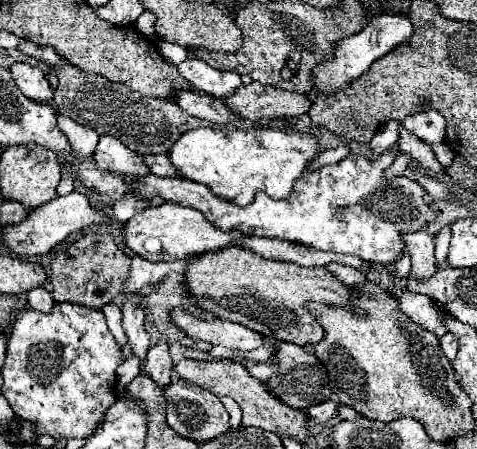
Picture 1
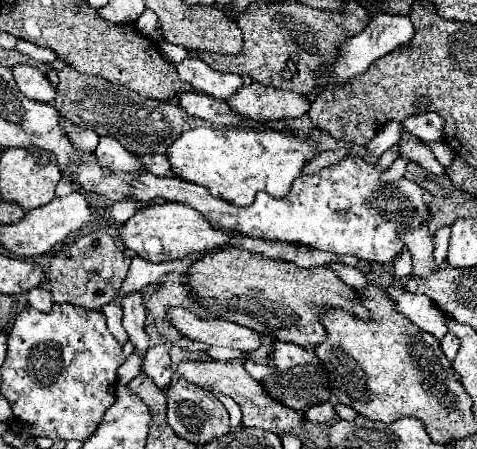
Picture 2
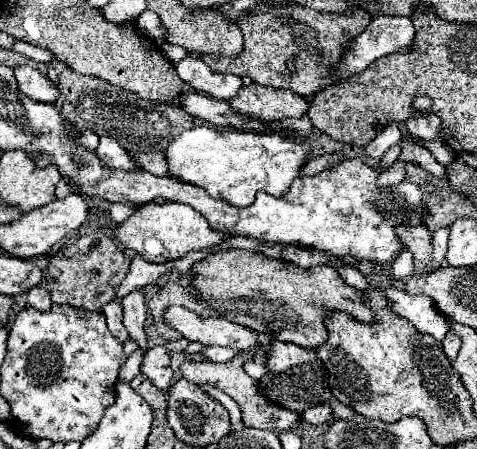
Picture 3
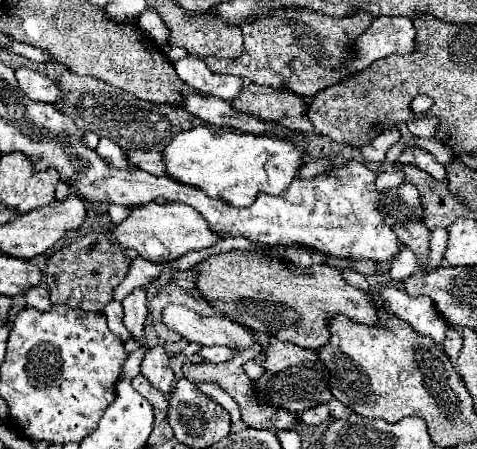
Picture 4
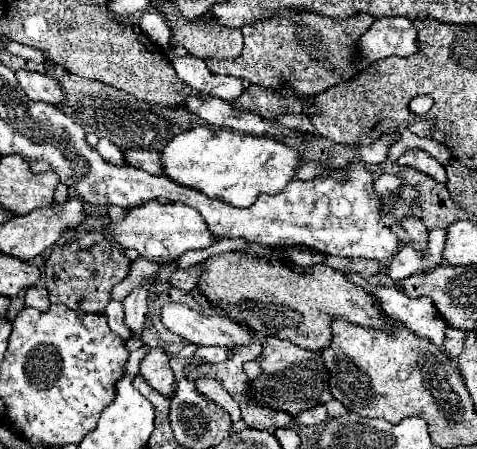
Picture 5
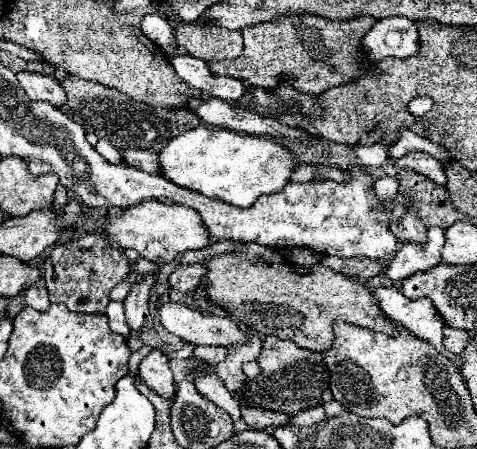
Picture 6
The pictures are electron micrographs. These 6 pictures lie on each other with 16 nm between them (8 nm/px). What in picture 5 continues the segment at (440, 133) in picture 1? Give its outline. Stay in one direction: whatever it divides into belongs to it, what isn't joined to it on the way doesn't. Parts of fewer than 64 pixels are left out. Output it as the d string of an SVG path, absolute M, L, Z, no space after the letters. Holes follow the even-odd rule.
M422 118L422 120L416 120L412 124L408 124L410 132L414 132L416 136L422 136L422 138L432 138L432 128L436 126L436 120L432 118Z

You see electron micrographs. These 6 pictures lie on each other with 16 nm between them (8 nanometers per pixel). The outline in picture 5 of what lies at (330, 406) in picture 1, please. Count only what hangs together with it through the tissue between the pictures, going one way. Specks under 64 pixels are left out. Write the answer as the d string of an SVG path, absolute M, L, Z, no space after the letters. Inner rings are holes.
M316 406L316 408L310 408L310 410L302 412L302 414L298 414L298 416L294 418L294 422L296 422L298 426L316 426L316 424L326 422L328 418L330 418L330 416L328 416L328 412L326 412L326 406Z

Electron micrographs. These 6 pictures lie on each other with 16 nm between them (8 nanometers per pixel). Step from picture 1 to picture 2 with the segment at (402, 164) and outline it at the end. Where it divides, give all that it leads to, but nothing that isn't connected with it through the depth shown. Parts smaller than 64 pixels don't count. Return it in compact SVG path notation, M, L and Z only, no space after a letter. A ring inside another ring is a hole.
M399 156L389 169L382 174L382 184L392 184L396 180L403 178L406 172L406 166L410 162L408 159Z

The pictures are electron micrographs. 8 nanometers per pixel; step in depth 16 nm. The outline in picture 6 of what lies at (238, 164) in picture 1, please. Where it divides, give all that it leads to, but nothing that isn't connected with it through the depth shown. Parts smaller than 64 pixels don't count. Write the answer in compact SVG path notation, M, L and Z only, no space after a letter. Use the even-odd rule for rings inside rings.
M198 126L172 138L160 152L162 174L178 186L202 192L208 198L248 208L260 194L282 192L298 166L294 150L262 136L242 136L234 130Z

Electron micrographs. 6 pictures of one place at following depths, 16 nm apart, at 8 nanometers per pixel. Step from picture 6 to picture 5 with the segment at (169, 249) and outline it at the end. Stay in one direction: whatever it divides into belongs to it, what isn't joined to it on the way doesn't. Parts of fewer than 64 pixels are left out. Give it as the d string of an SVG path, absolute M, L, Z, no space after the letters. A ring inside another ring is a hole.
M150 200L146 204L134 206L128 216L120 222L110 222L108 226L112 238L122 248L134 248L142 258L166 264L176 258L180 258L188 250L202 250L218 242L218 236L214 236L208 226L204 224L204 218L186 204L158 204L156 200Z

